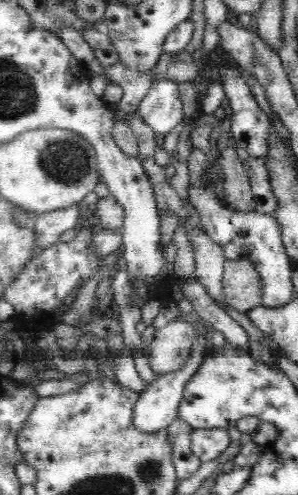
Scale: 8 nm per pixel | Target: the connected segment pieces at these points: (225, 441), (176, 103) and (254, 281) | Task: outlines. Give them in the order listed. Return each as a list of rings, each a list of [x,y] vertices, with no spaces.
[[[224,428],[193,429],[191,433],[191,451],[201,462],[218,458],[231,444],[228,430]]]
[[[155,77],[148,94],[140,102],[138,115],[156,135],[165,137],[185,120],[178,86],[174,80]]]
[[[227,259],[222,277],[224,302],[246,313],[262,305],[263,284],[254,266],[246,259]]]

